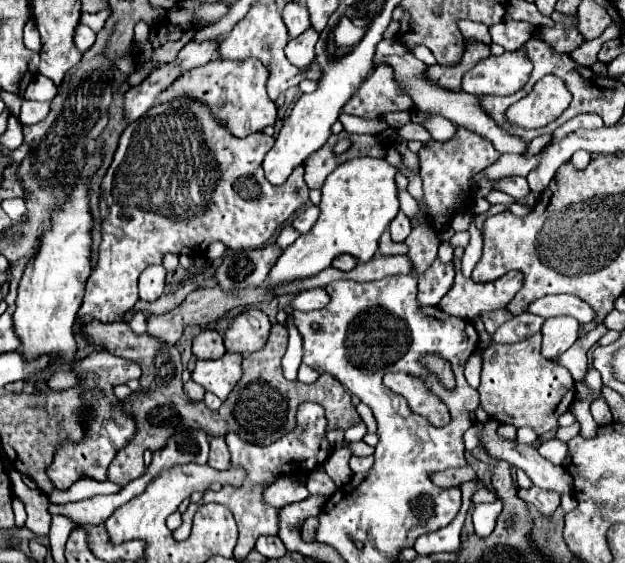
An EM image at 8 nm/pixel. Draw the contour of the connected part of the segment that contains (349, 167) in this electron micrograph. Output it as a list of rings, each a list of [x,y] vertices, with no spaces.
[[[374,157],[350,159],[338,165],[322,187],[318,223],[306,235],[300,235],[290,247],[286,247],[286,251],[282,251],[268,273],[266,285],[270,289],[276,289],[280,285],[290,285],[294,281],[314,277],[322,269],[330,267],[332,259],[340,253],[350,253],[362,263],[370,261],[378,249],[380,235],[400,211],[398,191],[394,183],[396,173],[398,169],[386,159]]]

